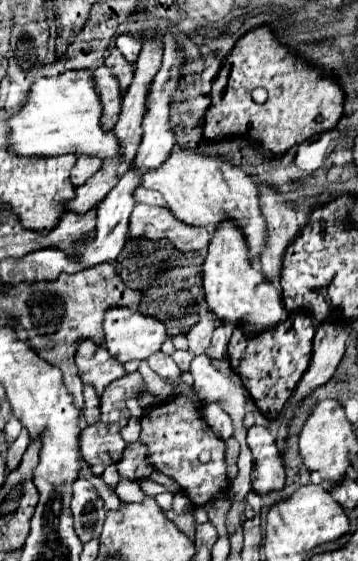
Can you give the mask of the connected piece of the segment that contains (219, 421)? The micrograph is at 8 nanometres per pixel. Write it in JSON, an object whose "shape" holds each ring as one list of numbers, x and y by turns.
{"shape":[[207,403,202,411,207,425,219,436,226,440,233,435,232,420,225,413,219,403]]}

